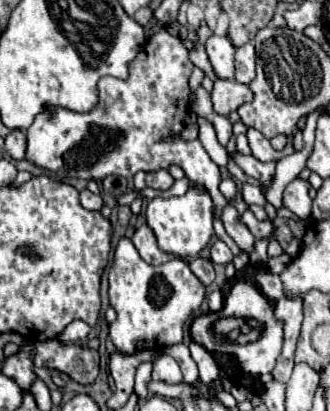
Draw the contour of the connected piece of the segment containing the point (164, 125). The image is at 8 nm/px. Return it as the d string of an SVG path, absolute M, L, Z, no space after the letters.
M161 27L129 63L129 75L125 81L101 77L97 83L99 101L91 111L77 113L47 105L49 111L39 113L27 129L27 159L41 169L69 173L69 177L85 181L103 181L109 175L129 179L139 171L153 173L157 169L179 165L189 181L209 189L215 203L215 234L237 256L241 253L240 248L221 223L221 211L227 201L219 191L219 167L209 159L199 139L181 139L191 105L191 71L193 63L183 41Z

